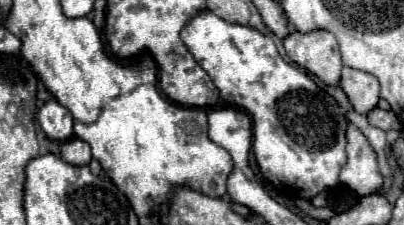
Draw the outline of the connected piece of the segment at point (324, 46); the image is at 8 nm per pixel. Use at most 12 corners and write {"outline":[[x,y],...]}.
{"outline":[[328,31],[290,33],[288,57],[326,85],[338,85],[342,59]]}

